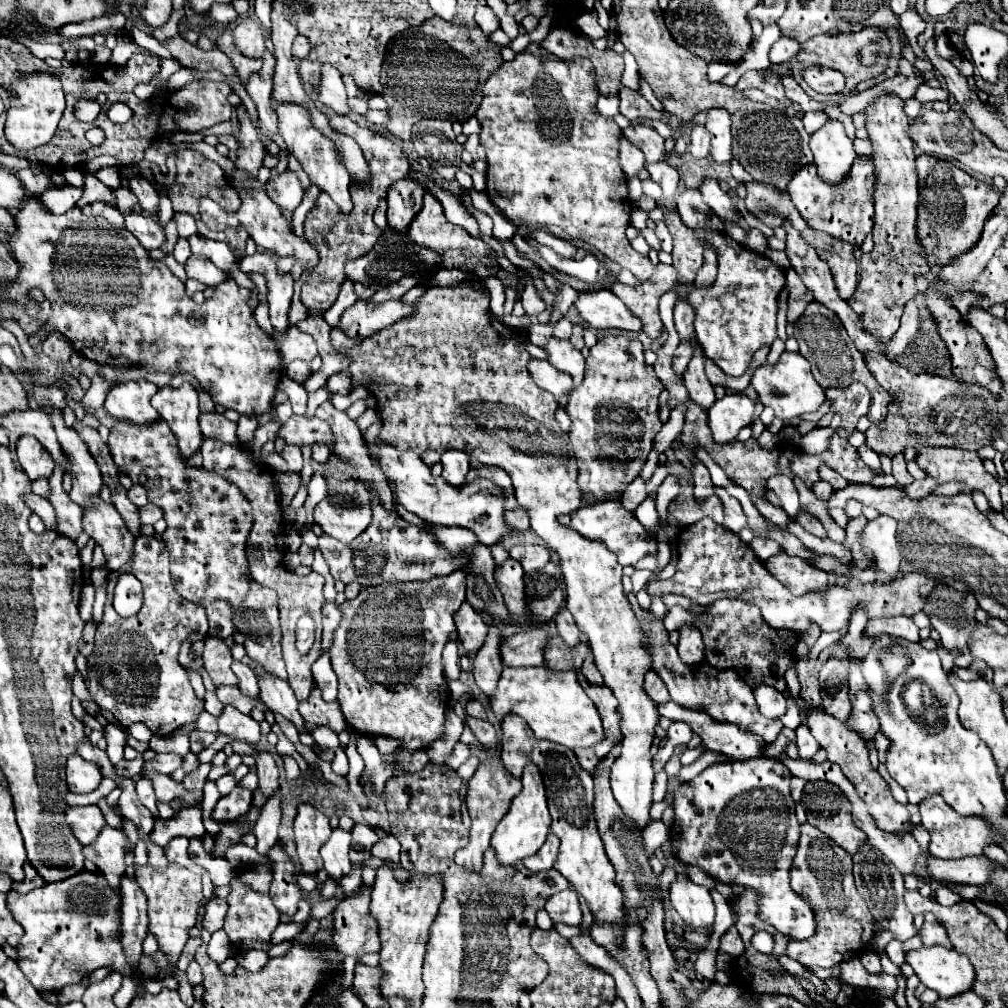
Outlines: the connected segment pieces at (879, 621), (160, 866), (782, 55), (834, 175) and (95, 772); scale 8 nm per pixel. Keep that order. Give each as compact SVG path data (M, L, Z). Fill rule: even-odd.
M891 615L891 617L869 619L869 625L865 627L865 631L871 637L891 635L891 637L907 639L907 641L919 641L919 629L909 615Z
M155 845L149 847L149 865L151 865L155 871L159 871L159 873L165 871L167 859L165 859L165 853L163 853L161 847L155 847Z
M779 39L771 51L769 51L769 61L773 65L781 65L781 63L787 63L795 57L795 53L799 51L799 43L795 39Z
M827 119L827 123L811 135L809 147L815 155L819 175L829 183L839 183L857 157L853 139L845 133L843 123L837 119Z
M77 753L67 759L65 773L67 773L69 791L73 791L73 793L91 793L99 787L101 779L103 779L99 765L85 761Z

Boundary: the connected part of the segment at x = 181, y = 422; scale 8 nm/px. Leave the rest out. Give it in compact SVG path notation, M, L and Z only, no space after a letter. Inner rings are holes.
M183 383L181 387L165 385L151 397L151 405L177 435L181 457L189 459L203 441L197 423L199 419L197 389L191 387L189 383Z

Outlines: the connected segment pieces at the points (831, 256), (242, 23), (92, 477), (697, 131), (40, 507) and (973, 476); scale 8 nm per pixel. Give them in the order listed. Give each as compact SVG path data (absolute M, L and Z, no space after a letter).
M839 239L839 253L827 249L823 251L823 259L829 263L835 285L843 299L849 299L855 293L859 281L859 267L853 251L855 247L851 247L851 243L843 243L843 239Z
M239 17L233 27L233 39L237 49L247 57L261 57L265 53L267 31L255 17Z
M45 407L45 411L53 417L57 441L61 443L63 451L67 453L67 457L71 461L73 489L69 493L69 499L73 503L77 503L83 511L89 511L93 507L93 499L99 497L101 485L103 485L99 467L97 467L95 459L91 457L91 453L87 451L85 441L71 427L65 427L65 423L61 419L61 409Z
M703 123L695 125L691 131L691 143L689 143L689 151L693 153L693 157L707 157L711 149L711 135L707 135L707 129L703 127Z
M31 493L24 497L24 501L34 513L41 517L47 530L57 531L55 510L47 499Z
M919 447L917 449L917 457L915 457L915 463L927 473L927 475L933 475L939 479L939 483L945 483L945 481L963 481L965 483L965 489L967 491L983 491L985 497L989 499L989 505L995 509L995 511L1001 511L1003 509L1003 503L1001 503L1001 497L999 497L999 481L995 475L987 473L985 467L983 467L983 461L979 459L979 455L975 451L959 451L959 449L951 449L951 447Z

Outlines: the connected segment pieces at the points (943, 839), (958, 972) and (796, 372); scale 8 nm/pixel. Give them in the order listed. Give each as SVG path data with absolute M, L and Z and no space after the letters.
M929 795L919 803L919 813L921 813L921 823L931 835L929 841L929 853L939 857L939 859L963 859L969 855L981 855L985 847L995 845L995 835L987 831L987 823L979 817L961 817L957 811L951 811L947 803L943 803L941 795Z
M943 945L907 951L905 963L913 967L923 985L935 989L941 997L953 997L971 989L975 979L975 971L969 959Z
M783 351L775 365L759 365L751 377L751 385L757 391L759 401L765 407L771 407L775 411L775 417L781 421L793 419L803 413L815 413L825 401L825 393L813 379L807 359L803 359L799 353Z

